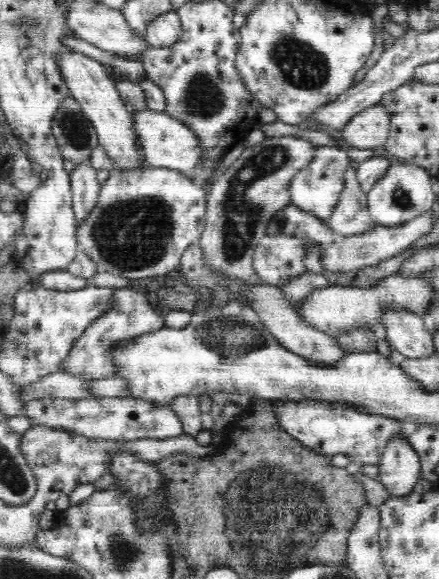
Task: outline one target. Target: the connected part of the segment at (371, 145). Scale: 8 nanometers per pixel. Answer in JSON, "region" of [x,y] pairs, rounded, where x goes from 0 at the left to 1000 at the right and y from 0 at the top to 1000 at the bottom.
{"region":[[[845,183],[790,211],[779,244],[813,257],[868,261],[886,238],[888,207],[872,183]]]}

